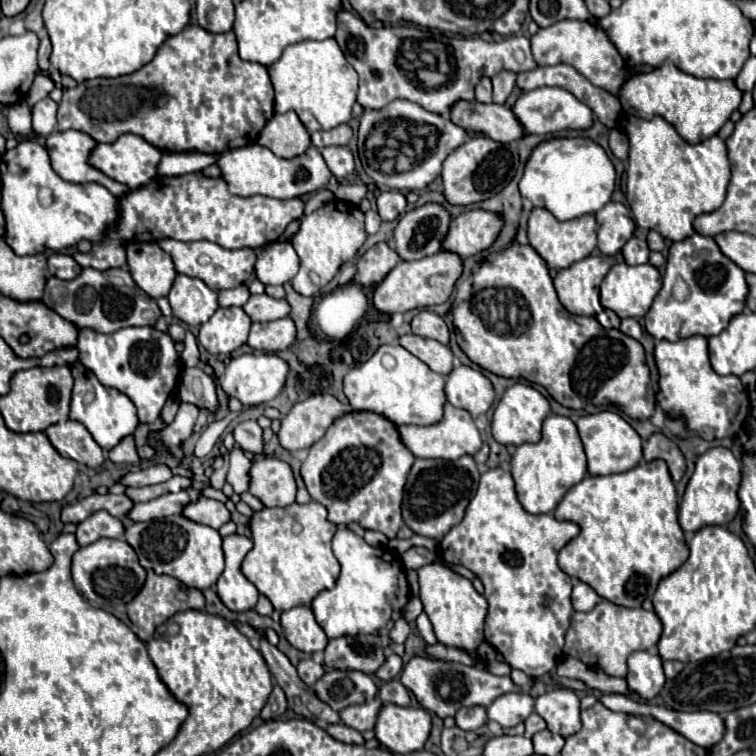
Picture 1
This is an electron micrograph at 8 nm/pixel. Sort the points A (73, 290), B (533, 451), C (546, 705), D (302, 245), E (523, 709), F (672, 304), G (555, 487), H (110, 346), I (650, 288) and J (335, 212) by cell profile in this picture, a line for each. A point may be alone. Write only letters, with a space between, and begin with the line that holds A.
A
B G
C
D J
E
F
H
I

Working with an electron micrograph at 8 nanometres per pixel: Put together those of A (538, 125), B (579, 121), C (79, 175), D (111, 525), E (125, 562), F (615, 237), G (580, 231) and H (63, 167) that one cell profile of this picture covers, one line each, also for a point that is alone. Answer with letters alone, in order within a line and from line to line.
A B
C H
D
E
F
G

